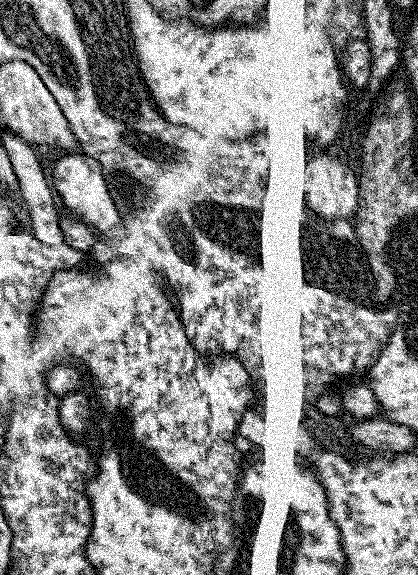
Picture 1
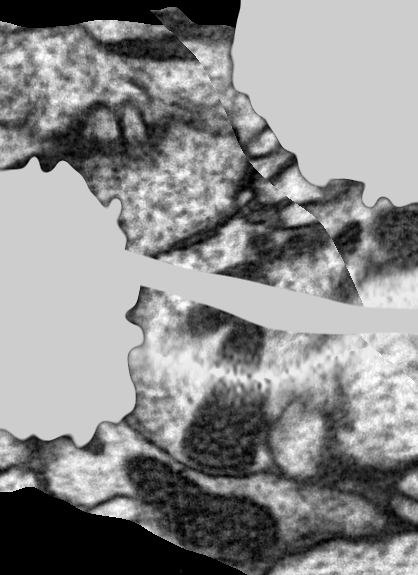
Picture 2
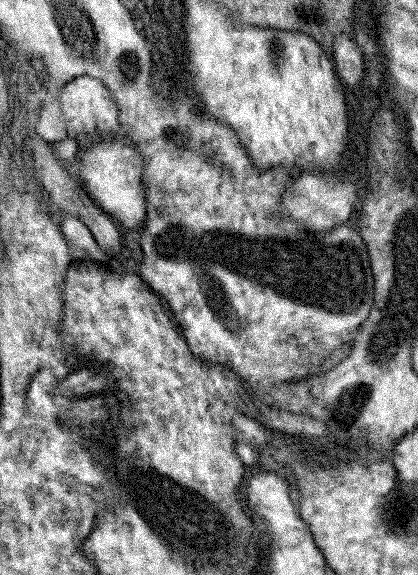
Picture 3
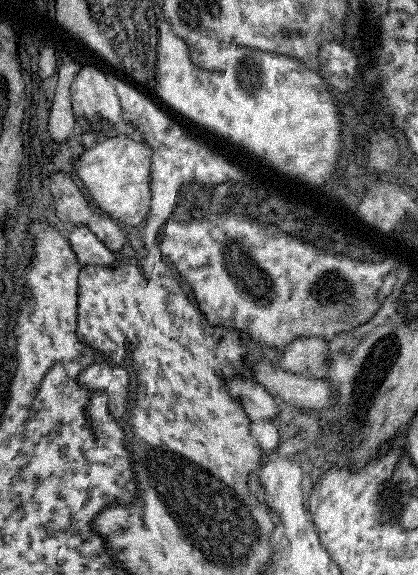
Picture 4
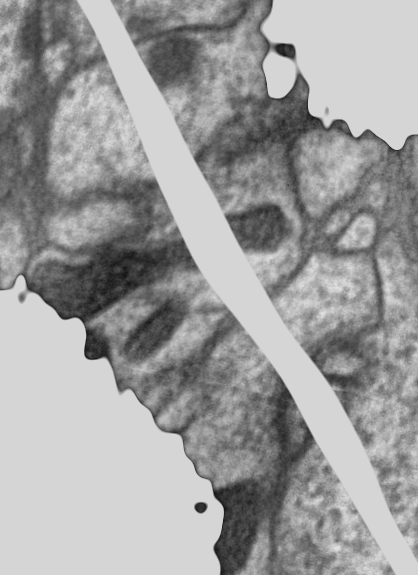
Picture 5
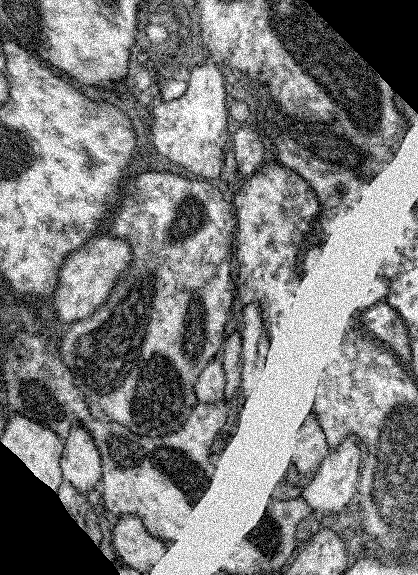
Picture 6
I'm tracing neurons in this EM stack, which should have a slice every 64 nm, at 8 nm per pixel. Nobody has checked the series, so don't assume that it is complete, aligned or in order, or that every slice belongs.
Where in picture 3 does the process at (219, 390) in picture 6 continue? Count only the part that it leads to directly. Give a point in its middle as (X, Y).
(293, 398)

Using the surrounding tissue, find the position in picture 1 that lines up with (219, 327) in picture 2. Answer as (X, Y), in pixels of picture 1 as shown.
(198, 248)

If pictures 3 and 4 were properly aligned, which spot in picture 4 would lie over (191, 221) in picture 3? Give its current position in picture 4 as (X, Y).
(203, 177)

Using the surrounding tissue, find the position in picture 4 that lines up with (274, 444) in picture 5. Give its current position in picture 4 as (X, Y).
(144, 414)

